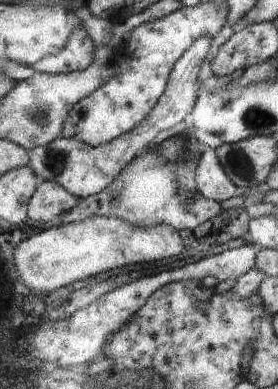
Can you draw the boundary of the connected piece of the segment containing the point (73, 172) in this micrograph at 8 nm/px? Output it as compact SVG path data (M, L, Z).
M202 36L184 53L172 70L167 91L164 92L159 104L151 112L151 115L130 133L101 146L91 146L77 139L60 137L51 144L40 146L29 152L30 166L35 169L40 181L57 181L80 199L95 196L114 184L124 168L146 149L153 147L162 138L166 129L172 129L180 121L189 121L191 113L197 107L199 77L204 60L207 59L211 51L212 42L212 36Z

